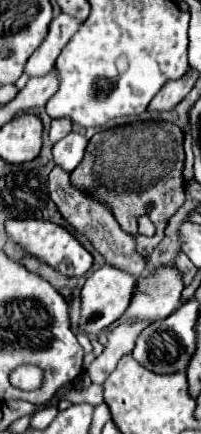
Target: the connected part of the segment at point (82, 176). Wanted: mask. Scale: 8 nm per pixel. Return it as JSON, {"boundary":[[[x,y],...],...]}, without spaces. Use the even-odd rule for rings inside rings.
{"boundary":[[[134,122],[98,132],[90,138],[86,154],[70,174],[72,184],[98,202],[104,202],[120,222],[120,226],[136,236],[136,250],[148,256],[164,238],[164,228],[176,210],[184,204],[184,148],[182,130],[172,122]],[[148,214],[156,224],[156,234],[152,238],[138,234],[138,218]]]}

